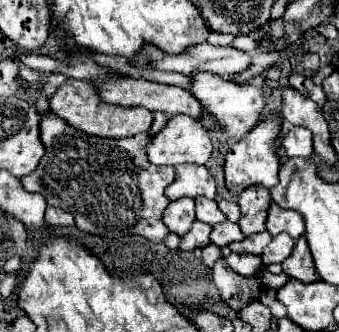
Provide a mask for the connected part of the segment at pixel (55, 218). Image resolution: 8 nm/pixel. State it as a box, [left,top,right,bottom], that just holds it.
[45,207,73,227]

